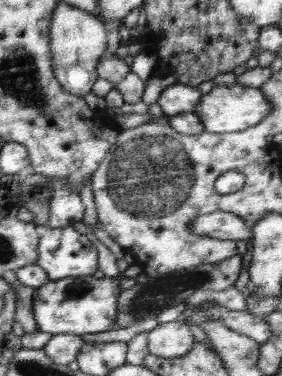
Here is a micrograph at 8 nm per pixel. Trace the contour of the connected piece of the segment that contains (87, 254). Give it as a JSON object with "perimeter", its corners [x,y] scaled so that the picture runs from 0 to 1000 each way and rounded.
{"perimeter":[[[170,606],[135,652],[131,705],[177,731],[174,747],[223,745],[238,737],[326,734],[348,715],[348,668],[305,625],[245,606]]]}

